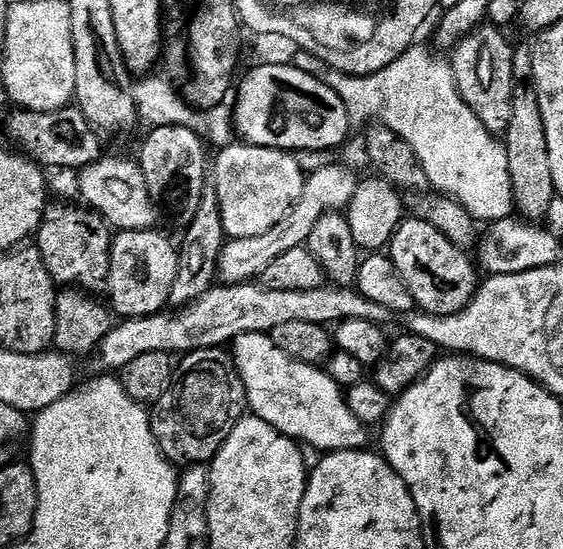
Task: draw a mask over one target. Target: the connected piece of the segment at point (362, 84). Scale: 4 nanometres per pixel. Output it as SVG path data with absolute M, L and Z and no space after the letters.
M422 45L408 47L387 69L383 69L374 75L348 75L328 67L323 60L309 54L308 51L298 50L297 56L291 59L292 66L311 73L319 81L323 81L347 105L349 118L354 124L380 120L384 126L390 127L395 133L399 133L401 139L415 149L419 157L421 167L429 175L430 184L443 195L453 196L473 215L477 221L486 224L494 223L500 219L508 219L514 214L513 181L509 172L508 155L505 152L504 142L499 141L498 136L491 132L475 117L475 113L463 101L463 97L457 88L453 64L445 59L436 50L428 51Z

